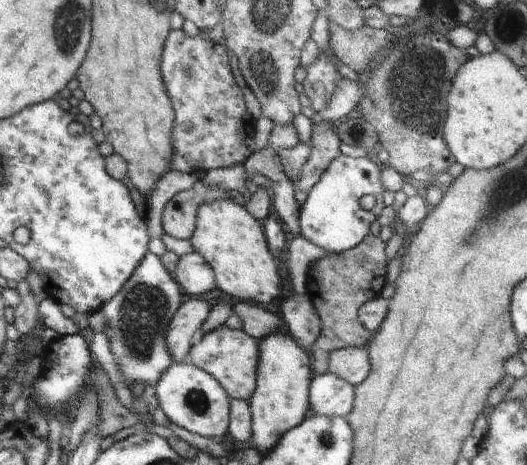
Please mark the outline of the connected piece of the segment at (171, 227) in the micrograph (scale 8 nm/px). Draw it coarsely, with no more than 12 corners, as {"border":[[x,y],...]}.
{"border":[[201,180],[162,210],[163,232],[189,240],[202,204],[230,198]]}

